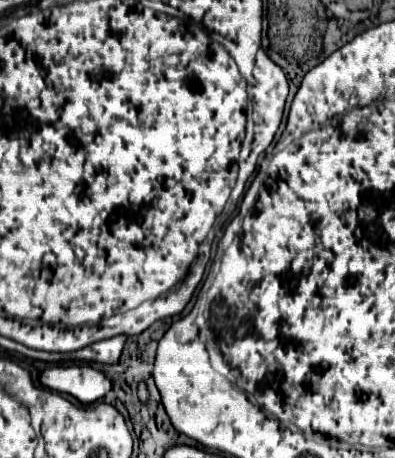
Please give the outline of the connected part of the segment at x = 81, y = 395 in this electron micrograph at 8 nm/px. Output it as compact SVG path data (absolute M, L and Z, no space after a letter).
M88 366L46 368L40 374L40 382L50 390L74 396L82 404L92 404L104 398L112 388L110 380L100 370L94 370Z

